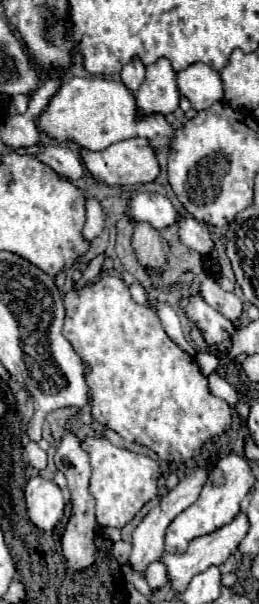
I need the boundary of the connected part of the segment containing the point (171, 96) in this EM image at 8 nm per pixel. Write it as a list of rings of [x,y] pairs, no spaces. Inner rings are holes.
[[[166,58],[146,66],[146,80],[136,94],[140,114],[170,116],[178,108],[180,92],[176,88],[176,72]]]

